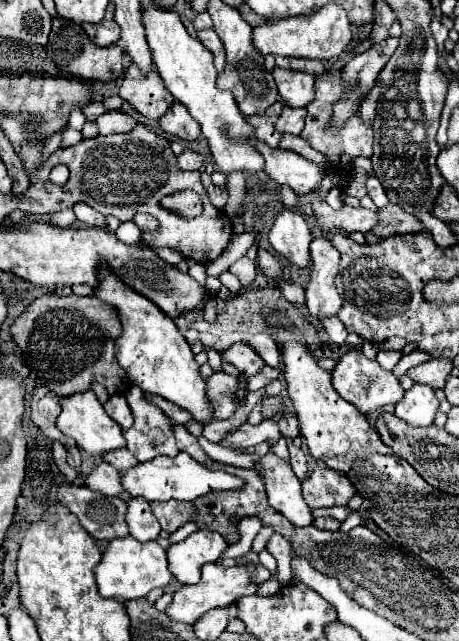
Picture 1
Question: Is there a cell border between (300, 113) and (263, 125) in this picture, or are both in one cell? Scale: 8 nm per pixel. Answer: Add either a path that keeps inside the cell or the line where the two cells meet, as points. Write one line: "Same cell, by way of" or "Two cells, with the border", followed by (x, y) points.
Two cells, with the border (281, 106), (280, 117), (278, 118), (275, 127), (276, 130), (278, 130), (278, 132), (281, 132), (283, 135)

